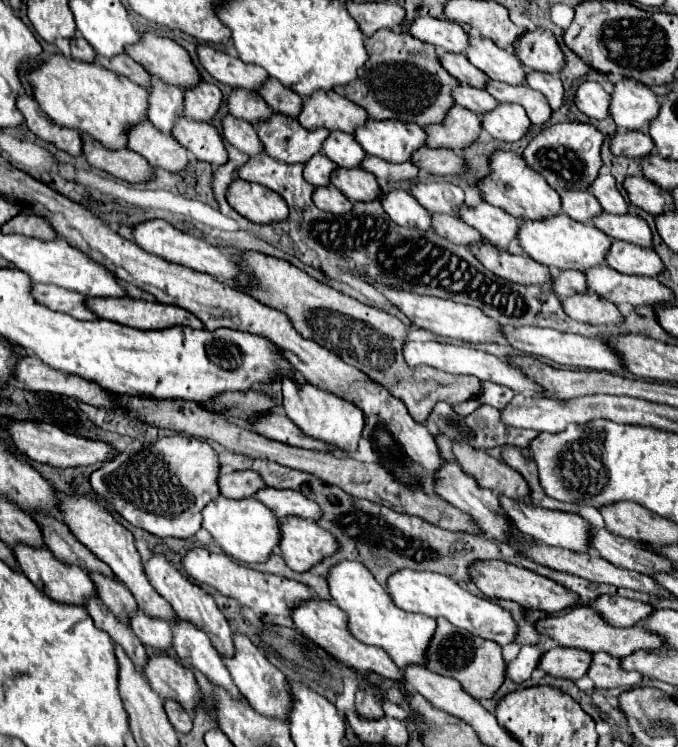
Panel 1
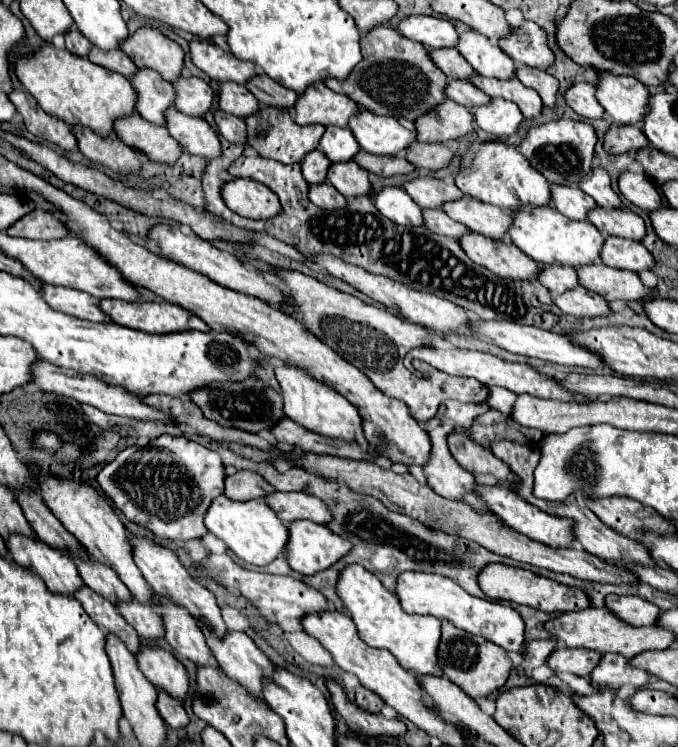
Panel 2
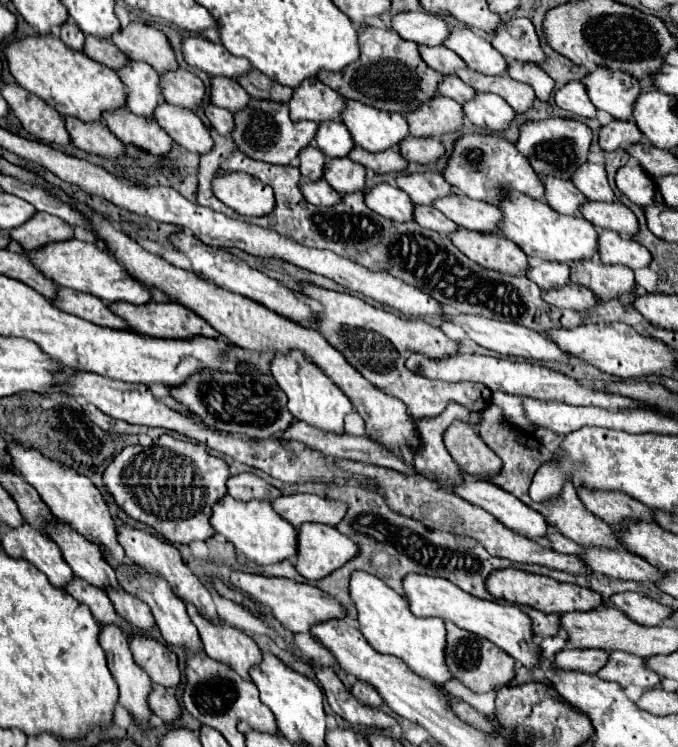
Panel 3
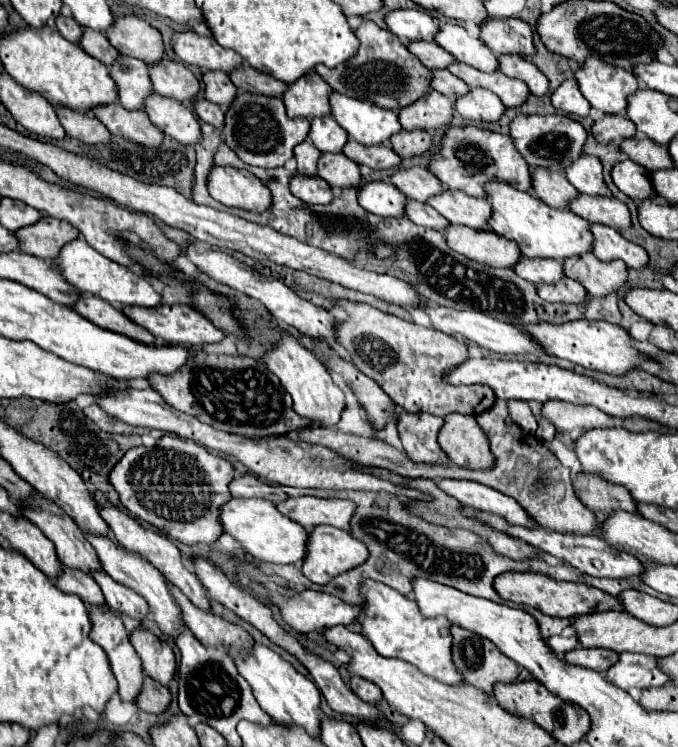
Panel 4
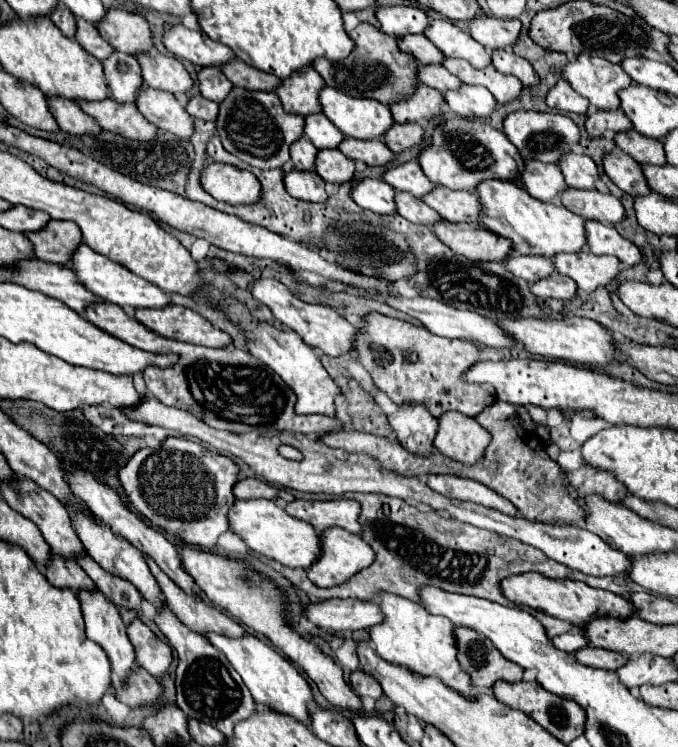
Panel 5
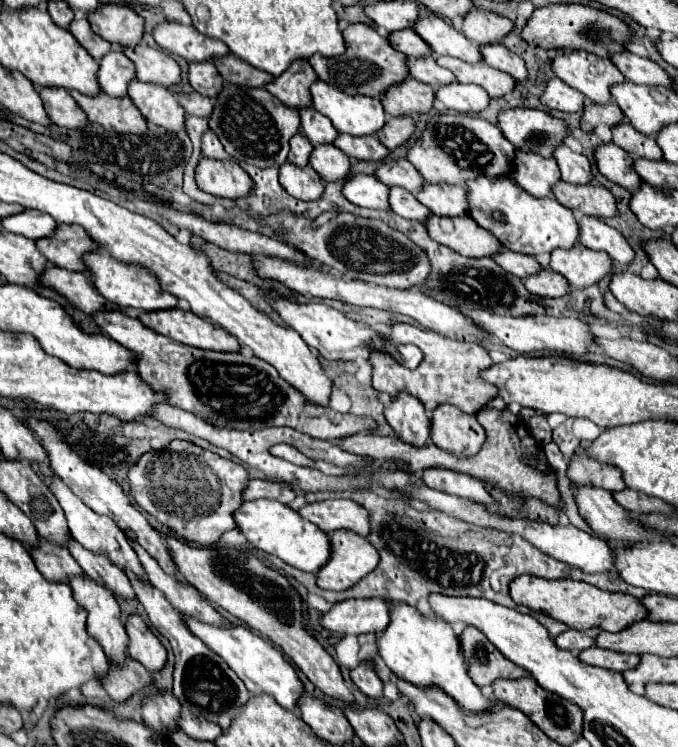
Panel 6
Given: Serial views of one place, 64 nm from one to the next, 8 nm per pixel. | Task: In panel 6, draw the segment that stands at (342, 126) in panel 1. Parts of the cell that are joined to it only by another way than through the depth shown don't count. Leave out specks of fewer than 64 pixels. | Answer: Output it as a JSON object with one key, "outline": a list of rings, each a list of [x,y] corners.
{"outline":[[[296,60],[292,68],[282,72],[278,78],[274,78],[270,84],[264,88],[276,96],[282,104],[290,108],[302,108],[302,106],[312,106],[312,96],[310,96],[310,84],[316,82],[318,76],[308,64],[308,60]]]}

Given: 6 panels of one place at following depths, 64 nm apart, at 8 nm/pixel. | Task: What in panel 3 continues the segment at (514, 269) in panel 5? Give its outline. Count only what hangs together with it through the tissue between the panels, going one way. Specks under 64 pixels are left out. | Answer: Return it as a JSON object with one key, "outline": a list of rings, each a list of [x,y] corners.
{"outline":[[[530,260],[530,266],[528,270],[524,272],[526,278],[530,278],[532,282],[536,282],[542,290],[548,290],[548,288],[560,288],[568,282],[570,278],[570,272],[568,272],[568,264],[560,264],[560,262],[534,262]]]}

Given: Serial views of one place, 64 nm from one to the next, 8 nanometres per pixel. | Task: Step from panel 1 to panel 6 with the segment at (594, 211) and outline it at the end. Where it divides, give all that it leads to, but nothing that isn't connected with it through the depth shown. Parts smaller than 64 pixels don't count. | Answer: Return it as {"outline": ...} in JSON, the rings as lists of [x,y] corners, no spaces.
{"outline":[[[514,150],[510,178],[536,198],[552,196],[552,186],[560,180],[560,170],[554,158],[536,156],[536,152]]]}

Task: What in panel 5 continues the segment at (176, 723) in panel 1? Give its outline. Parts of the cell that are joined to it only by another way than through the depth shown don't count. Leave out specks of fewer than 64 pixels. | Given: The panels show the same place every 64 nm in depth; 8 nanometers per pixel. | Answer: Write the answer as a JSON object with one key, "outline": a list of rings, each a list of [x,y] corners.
{"outline":[[[138,668],[128,678],[128,684],[120,684],[118,688],[114,686],[114,692],[120,702],[128,706],[140,706],[140,704],[156,704],[162,694],[162,686],[154,676],[144,672],[144,668]]]}

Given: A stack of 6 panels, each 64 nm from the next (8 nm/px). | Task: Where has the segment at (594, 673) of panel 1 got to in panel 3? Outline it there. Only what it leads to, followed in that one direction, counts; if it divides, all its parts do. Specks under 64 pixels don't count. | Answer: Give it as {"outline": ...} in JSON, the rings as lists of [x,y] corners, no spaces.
{"outline":[[[612,652],[608,664],[598,672],[598,678],[618,682],[622,688],[630,684],[640,688],[654,688],[656,684],[662,682],[660,674],[646,666],[646,658],[626,652]]]}

